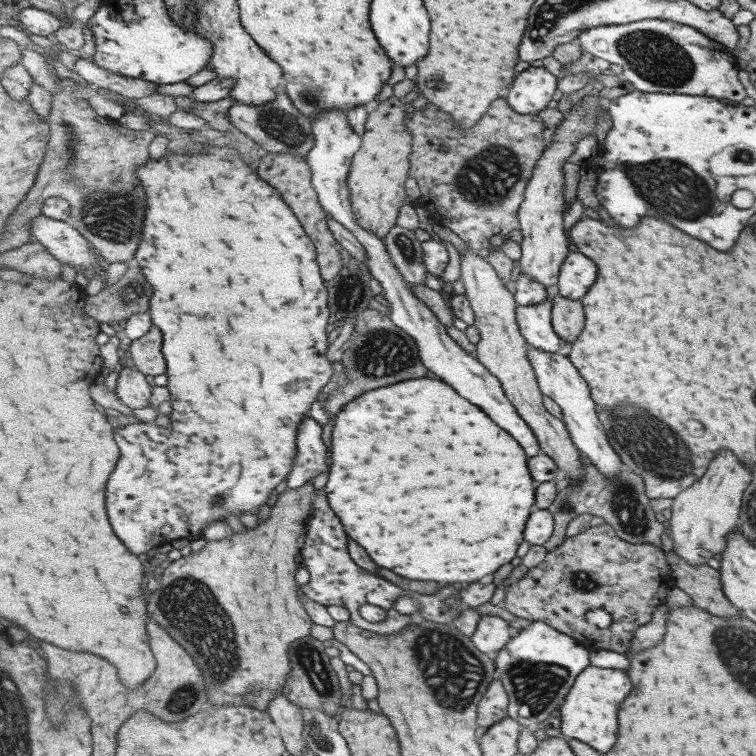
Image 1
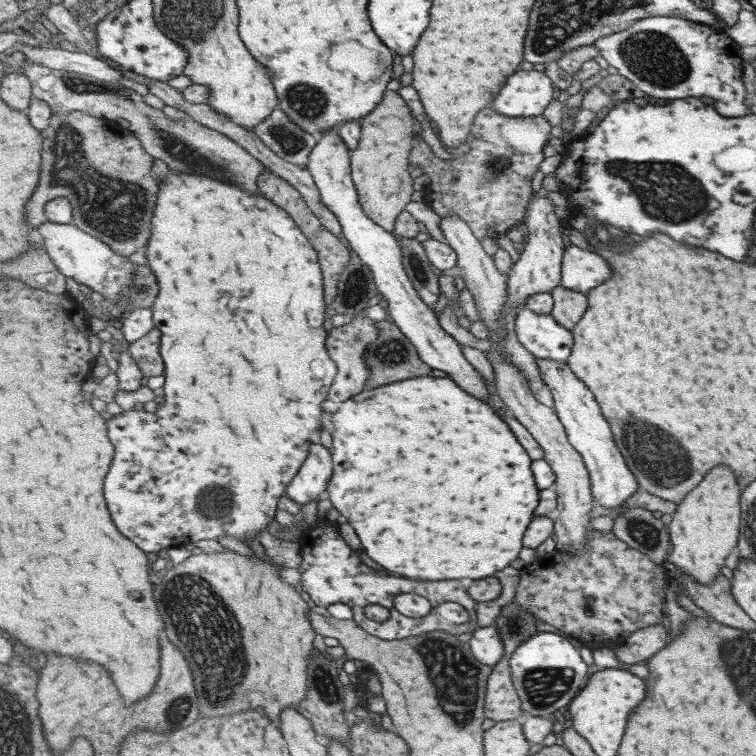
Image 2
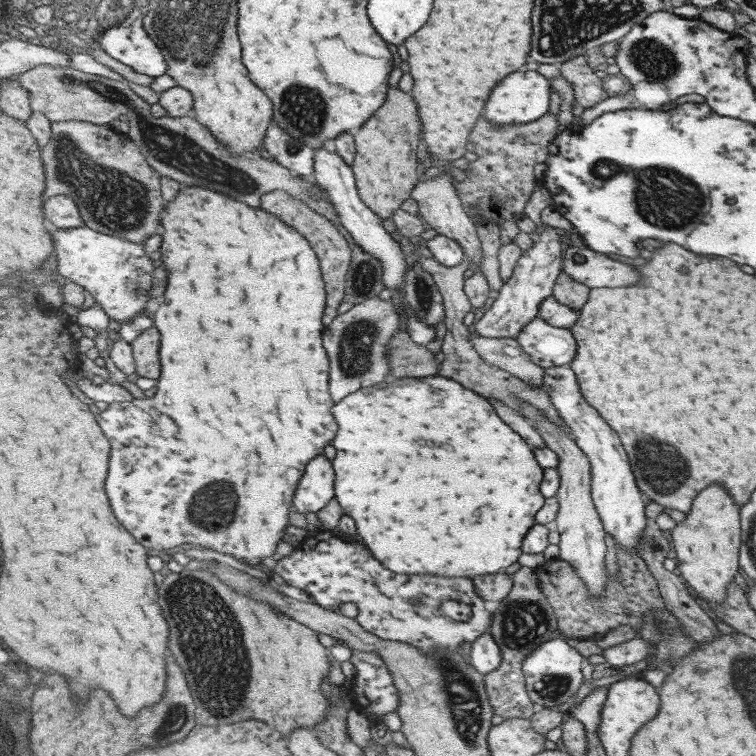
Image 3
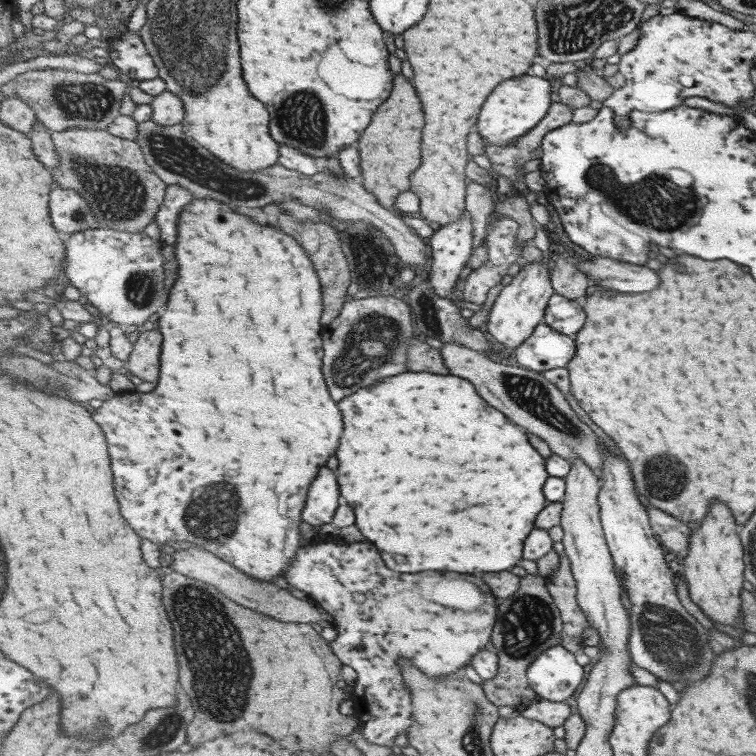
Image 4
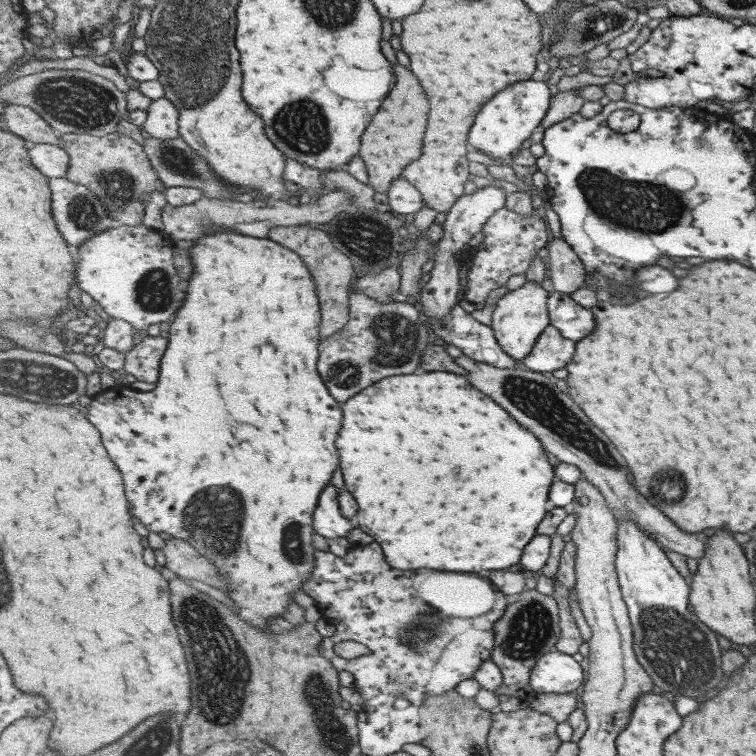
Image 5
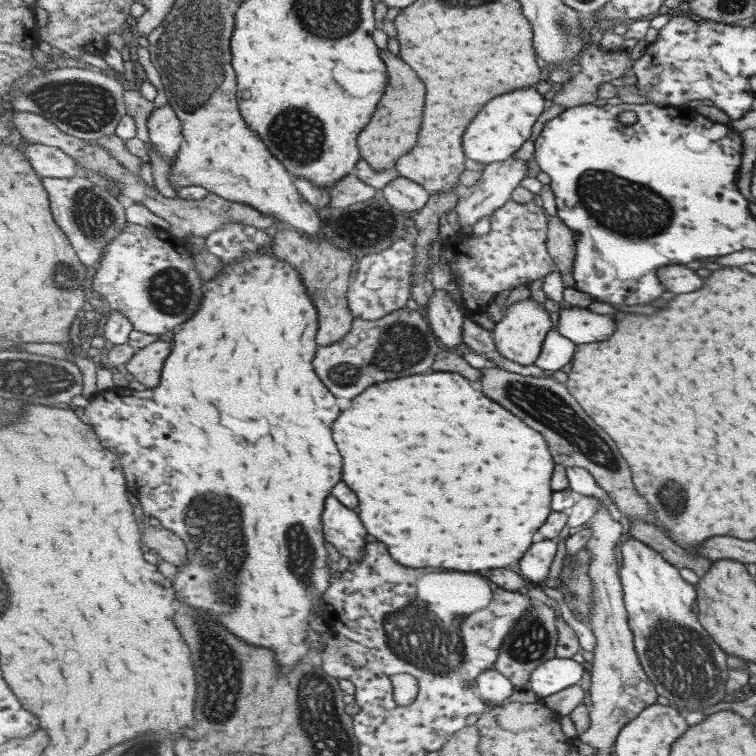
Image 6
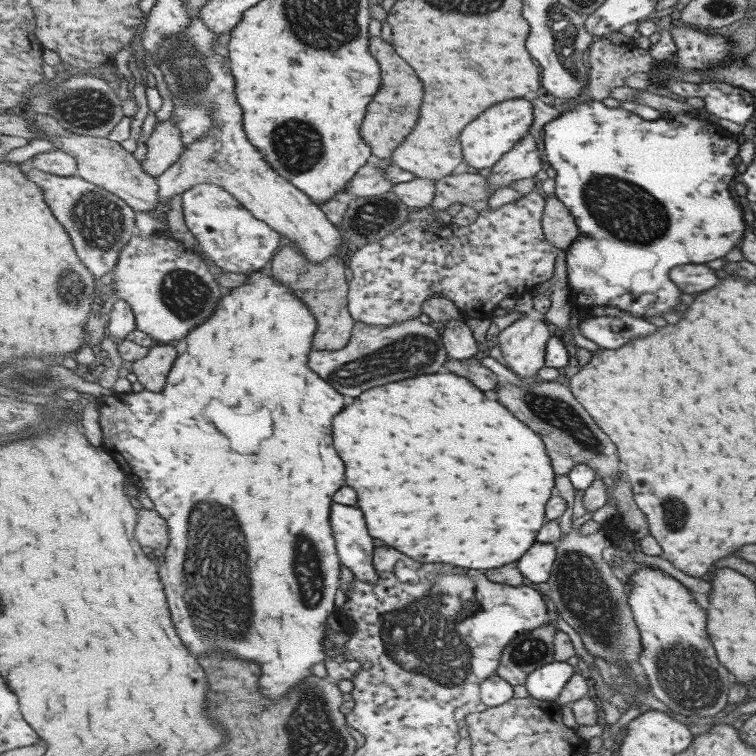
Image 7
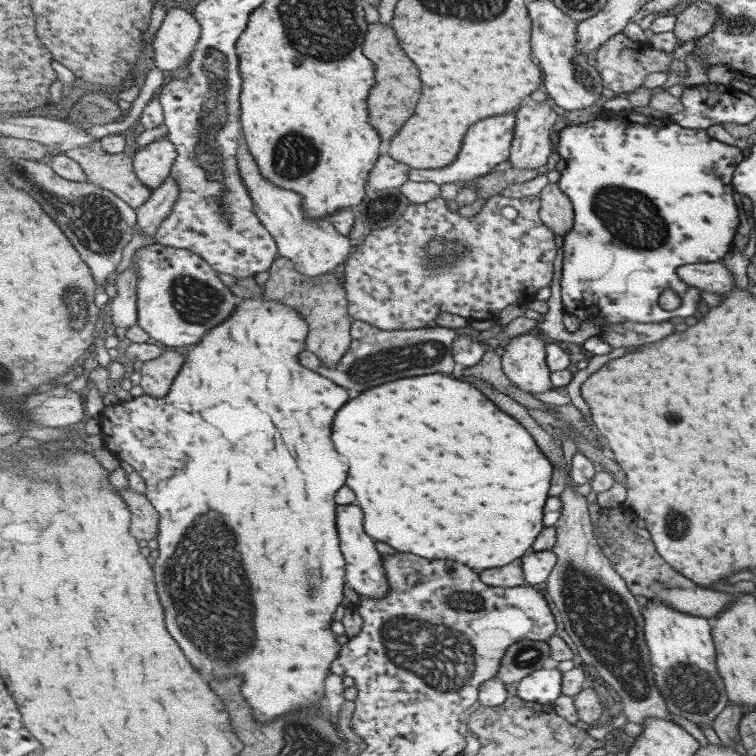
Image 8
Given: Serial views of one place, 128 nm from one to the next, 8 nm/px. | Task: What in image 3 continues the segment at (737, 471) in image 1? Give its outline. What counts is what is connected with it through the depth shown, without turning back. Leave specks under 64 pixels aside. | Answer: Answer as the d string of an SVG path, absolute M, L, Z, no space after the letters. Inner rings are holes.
M711 486L701 494L701 498L695 498L689 512L685 512L684 519L673 528L669 534L676 551L677 570L681 578L689 584L688 591L693 595L702 598L706 602L723 602L725 600L725 590L733 576L737 574L737 556L740 556L739 544L739 510L733 504L733 500L727 496L727 492L719 486Z

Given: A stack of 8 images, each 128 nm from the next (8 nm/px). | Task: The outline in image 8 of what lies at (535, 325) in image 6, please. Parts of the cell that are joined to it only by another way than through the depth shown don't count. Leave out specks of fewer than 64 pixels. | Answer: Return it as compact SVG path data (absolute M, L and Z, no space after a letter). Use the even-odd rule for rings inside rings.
M539 335L518 336L502 352L502 368L509 380L521 390L543 394L557 389L548 366L548 342Z

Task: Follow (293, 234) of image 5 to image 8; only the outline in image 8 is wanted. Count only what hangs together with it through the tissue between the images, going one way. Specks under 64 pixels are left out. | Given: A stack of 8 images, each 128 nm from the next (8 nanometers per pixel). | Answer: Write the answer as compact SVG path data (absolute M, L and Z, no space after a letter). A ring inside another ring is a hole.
M279 256L270 271L270 279L265 284L265 298L269 301L286 304L308 322L309 333L305 349L319 356L322 366L335 369L352 348L353 319L348 310L348 294L345 282L338 282L337 276L323 274L318 278L309 278L297 270L293 260Z

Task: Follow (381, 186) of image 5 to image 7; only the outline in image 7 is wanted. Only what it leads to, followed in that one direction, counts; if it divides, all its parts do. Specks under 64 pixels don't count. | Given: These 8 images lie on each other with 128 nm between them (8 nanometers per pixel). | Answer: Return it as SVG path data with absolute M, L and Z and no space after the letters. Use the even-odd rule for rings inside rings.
M373 36L369 50L373 50L373 56L377 62L381 62L383 70L383 86L369 104L369 114L365 118L365 142L373 147L373 154L379 159L389 158L393 150L411 134L419 120L421 102L423 102L423 82L419 80L417 72L395 52L393 44L383 40L381 36Z

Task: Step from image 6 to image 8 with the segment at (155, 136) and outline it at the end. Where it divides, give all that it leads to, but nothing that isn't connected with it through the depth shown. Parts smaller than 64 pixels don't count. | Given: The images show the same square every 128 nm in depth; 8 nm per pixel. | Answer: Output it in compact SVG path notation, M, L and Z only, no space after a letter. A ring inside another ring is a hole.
M167 137L149 143L134 156L137 178L154 191L172 174L177 157L177 148Z

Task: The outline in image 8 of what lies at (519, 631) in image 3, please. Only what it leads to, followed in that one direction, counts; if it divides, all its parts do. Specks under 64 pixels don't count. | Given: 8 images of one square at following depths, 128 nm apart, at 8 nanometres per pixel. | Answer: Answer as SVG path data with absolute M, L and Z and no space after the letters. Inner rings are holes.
M521 640L520 644L511 645L508 653L503 657L503 662L498 673L498 678L507 684L521 682L523 678L529 676L532 672L545 668L555 668L557 661L551 656L551 646L545 640Z

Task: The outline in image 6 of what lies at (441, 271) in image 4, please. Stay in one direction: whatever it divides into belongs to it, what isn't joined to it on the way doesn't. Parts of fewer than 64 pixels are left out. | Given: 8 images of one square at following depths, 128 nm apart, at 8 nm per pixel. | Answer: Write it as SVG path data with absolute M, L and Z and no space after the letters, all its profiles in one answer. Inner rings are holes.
M511 157L504 161L486 165L475 185L466 187L459 196L455 212L459 216L459 225L473 225L483 216L492 216L497 209L507 204L513 190L529 176L529 164L526 160ZM435 290L433 296L426 308L432 330L441 343L451 348L459 348L464 343L466 318L445 290Z

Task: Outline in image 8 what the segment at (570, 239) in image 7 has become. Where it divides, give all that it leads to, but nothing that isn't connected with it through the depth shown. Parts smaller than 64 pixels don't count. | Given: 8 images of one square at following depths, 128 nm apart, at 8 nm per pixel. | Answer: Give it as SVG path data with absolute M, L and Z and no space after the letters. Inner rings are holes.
M549 183L540 192L541 218L555 231L555 234L565 236L575 225L576 214L573 201L559 187L559 183Z

